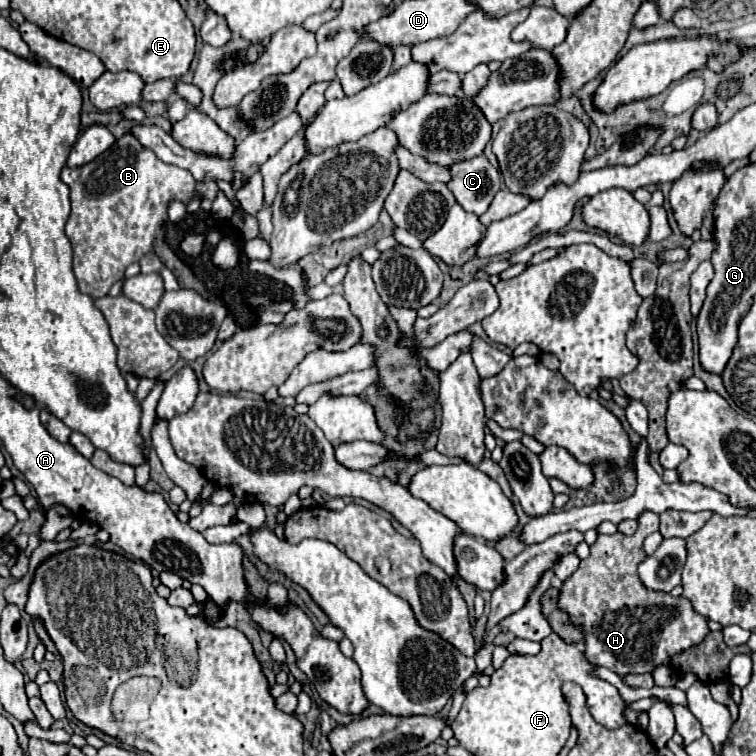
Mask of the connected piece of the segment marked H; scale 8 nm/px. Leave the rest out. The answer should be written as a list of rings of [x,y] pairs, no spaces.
[[[646,511],[640,519],[638,519],[640,527],[638,531],[630,537],[624,533],[614,533],[614,535],[598,535],[596,543],[590,547],[590,557],[580,561],[580,567],[572,573],[570,579],[564,581],[562,591],[560,591],[560,609],[564,609],[570,615],[570,621],[574,621],[576,625],[582,625],[584,629],[584,643],[586,643],[586,659],[594,665],[600,667],[608,667],[618,675],[628,675],[628,673],[650,673],[654,667],[668,663],[668,659],[678,653],[684,651],[696,643],[700,643],[706,633],[708,633],[708,621],[696,613],[694,619],[694,609],[690,605],[690,601],[686,601],[684,597],[670,597],[668,593],[662,591],[648,591],[636,573],[638,563],[646,557],[644,549],[642,549],[642,541],[658,531],[658,515]]]

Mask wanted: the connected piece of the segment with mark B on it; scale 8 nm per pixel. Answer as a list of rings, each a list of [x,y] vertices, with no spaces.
[[[134,135],[118,139],[100,159],[76,169],[64,167],[62,181],[70,187],[72,201],[66,237],[74,251],[74,275],[80,291],[92,299],[104,297],[124,277],[128,265],[152,251],[156,229],[166,221],[168,201],[176,197],[186,203],[194,193],[190,171],[160,161]]]

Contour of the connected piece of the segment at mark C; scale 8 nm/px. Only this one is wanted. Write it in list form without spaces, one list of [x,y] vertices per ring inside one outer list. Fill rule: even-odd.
[[[484,155],[454,163],[450,175],[452,179],[446,185],[456,203],[474,215],[482,215],[500,189],[500,173]]]

